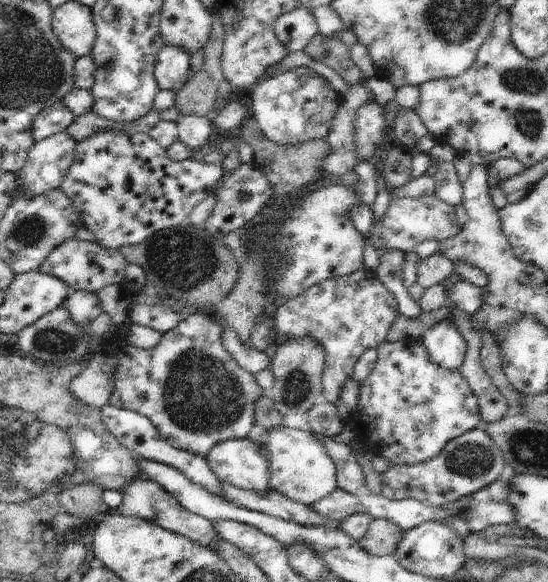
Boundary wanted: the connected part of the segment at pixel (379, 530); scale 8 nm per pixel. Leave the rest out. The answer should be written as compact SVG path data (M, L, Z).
M372 519L367 532L357 542L367 552L383 557L395 552L402 539L402 533L402 528L398 527L393 521Z

